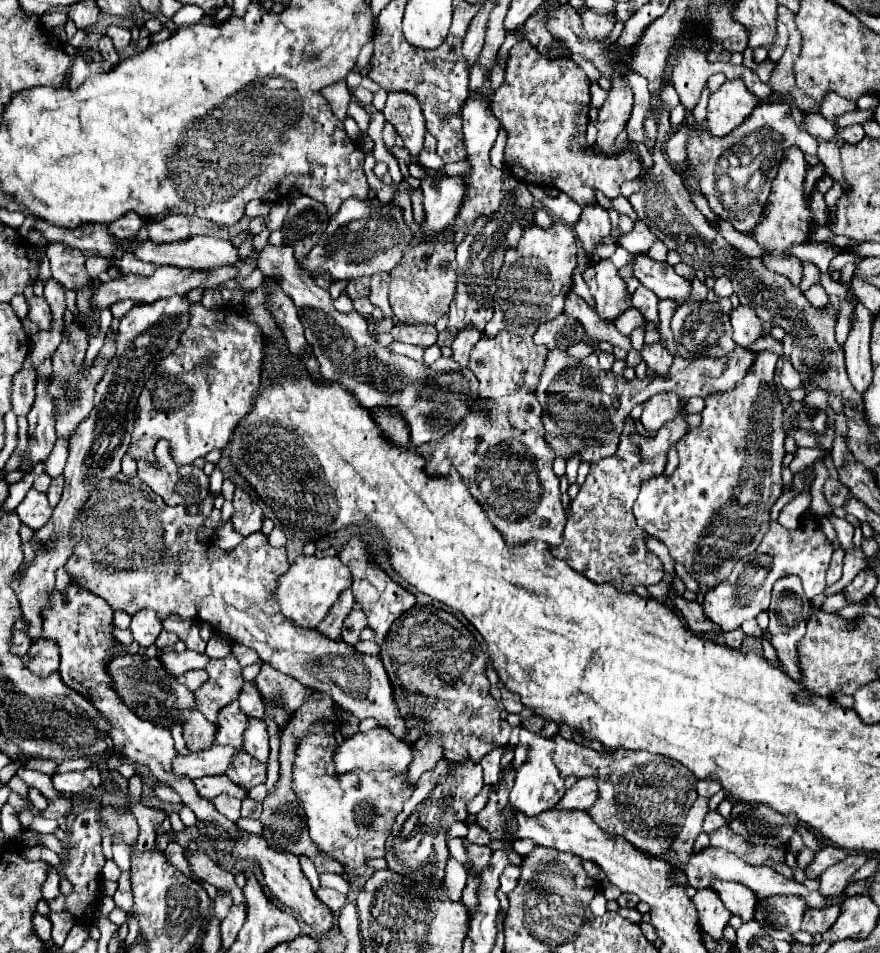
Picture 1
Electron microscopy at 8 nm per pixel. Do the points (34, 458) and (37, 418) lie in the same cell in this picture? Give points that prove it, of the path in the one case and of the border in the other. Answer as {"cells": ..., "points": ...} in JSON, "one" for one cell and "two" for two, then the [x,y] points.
{"cells":"one","points":[[41,437]]}

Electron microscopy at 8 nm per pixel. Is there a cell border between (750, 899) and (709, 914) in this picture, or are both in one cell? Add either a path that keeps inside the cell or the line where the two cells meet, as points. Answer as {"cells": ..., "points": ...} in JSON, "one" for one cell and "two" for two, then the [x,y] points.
{"cells":"two","points":[[709,888],[713,889],[720,896],[722,903],[724,903],[724,907],[726,907],[726,909],[730,911],[731,915]]}

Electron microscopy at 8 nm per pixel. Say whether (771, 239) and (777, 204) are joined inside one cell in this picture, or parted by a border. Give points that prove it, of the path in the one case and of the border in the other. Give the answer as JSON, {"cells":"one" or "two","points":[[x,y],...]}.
{"cells":"one","points":[[772,222]]}

